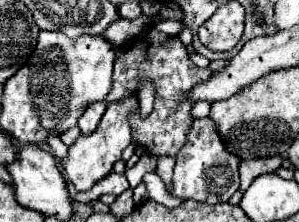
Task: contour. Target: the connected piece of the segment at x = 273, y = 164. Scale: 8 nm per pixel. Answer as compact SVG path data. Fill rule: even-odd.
M274 156L274 158L252 158L252 160L242 160L240 164L240 190L244 192L254 178L262 176L262 174L270 174L276 172L282 166L282 156Z

